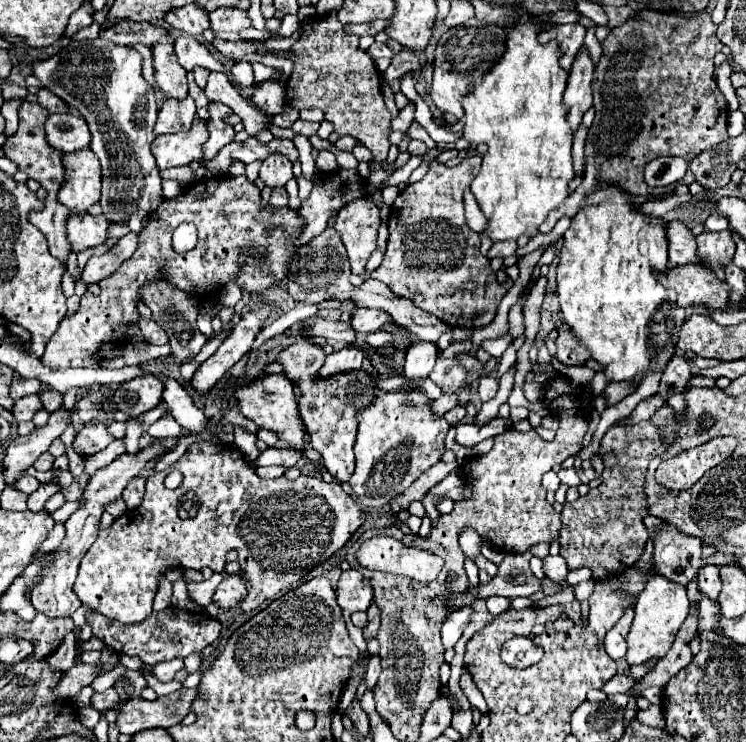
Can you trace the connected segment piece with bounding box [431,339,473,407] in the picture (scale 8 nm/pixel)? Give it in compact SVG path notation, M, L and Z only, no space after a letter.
M455 341L450 343L442 355L437 358L437 365L431 371L431 381L437 383L445 395L457 395L459 407L467 407L471 401L471 387L467 385L467 373L455 363L455 355L461 351L469 351L473 343Z

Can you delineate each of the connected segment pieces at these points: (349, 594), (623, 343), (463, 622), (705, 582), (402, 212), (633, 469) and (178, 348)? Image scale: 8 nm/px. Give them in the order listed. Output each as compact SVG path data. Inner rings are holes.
M349 569L341 575L337 583L337 603L343 609L343 617L349 619L355 611L365 611L373 601L373 587L369 581L357 571Z
M603 185L591 193L563 235L565 245L557 265L557 293L563 319L579 343L587 347L591 359L603 367L601 373L609 383L633 381L639 373L645 377L655 371L665 371L667 363L675 355L679 331L687 315L685 309L677 305L675 293L665 289L651 273L651 267L667 267L667 239L663 225L663 219L635 213L625 191Z
M463 607L463 609L453 611L451 617L447 617L447 621L443 623L443 629L441 629L443 647L455 647L461 633L465 631L471 615L473 615L473 607Z
M703 565L699 569L699 591L717 601L721 589L721 579L719 579L719 565Z
M477 145L475 155L463 157L455 167L445 167L437 159L431 159L427 175L399 193L399 197L391 205L391 215L387 219L389 245L383 263L371 273L373 279L383 281L395 295L411 299L419 309L435 315L451 327L477 329L491 323L497 313L499 301L513 285L513 281L507 281L503 285L497 283L495 273L489 267L489 259L479 253L479 233L471 231L463 217L463 193L479 173L479 165L485 151L485 145Z
M641 421L639 425L625 425L613 441L613 427L607 431L599 445L599 455L605 463L603 481L593 493L579 497L573 503L565 503L561 511L561 555L569 569L589 567L593 579L627 571L643 553L649 539L649 531L643 517L649 511L645 487L647 465L653 457L663 455L667 443L661 441L661 431L651 421ZM641 431L641 433L639 433ZM643 435L643 437L641 437Z
M159 281L159 285L149 285L147 289L143 289L143 301L153 311L153 317L159 327L167 333L173 361L177 365L193 361L207 341L207 337L203 337L195 325L195 319L199 315L199 303L191 301L187 293L181 293L181 289L173 289L173 285L167 285L167 281Z

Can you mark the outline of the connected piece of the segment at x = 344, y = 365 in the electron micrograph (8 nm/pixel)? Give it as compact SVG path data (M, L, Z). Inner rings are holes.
M347 345L339 351L333 351L331 355L327 355L327 361L323 365L323 377L331 375L331 373L341 373L341 371L349 371L349 369L359 369L363 365L365 353L361 347L357 345Z

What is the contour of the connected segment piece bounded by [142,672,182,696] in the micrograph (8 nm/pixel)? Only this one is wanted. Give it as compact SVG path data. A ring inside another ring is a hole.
M142 672L149 687L151 687L158 696L168 695L182 688L182 683L172 680L170 682L161 682L153 673Z

